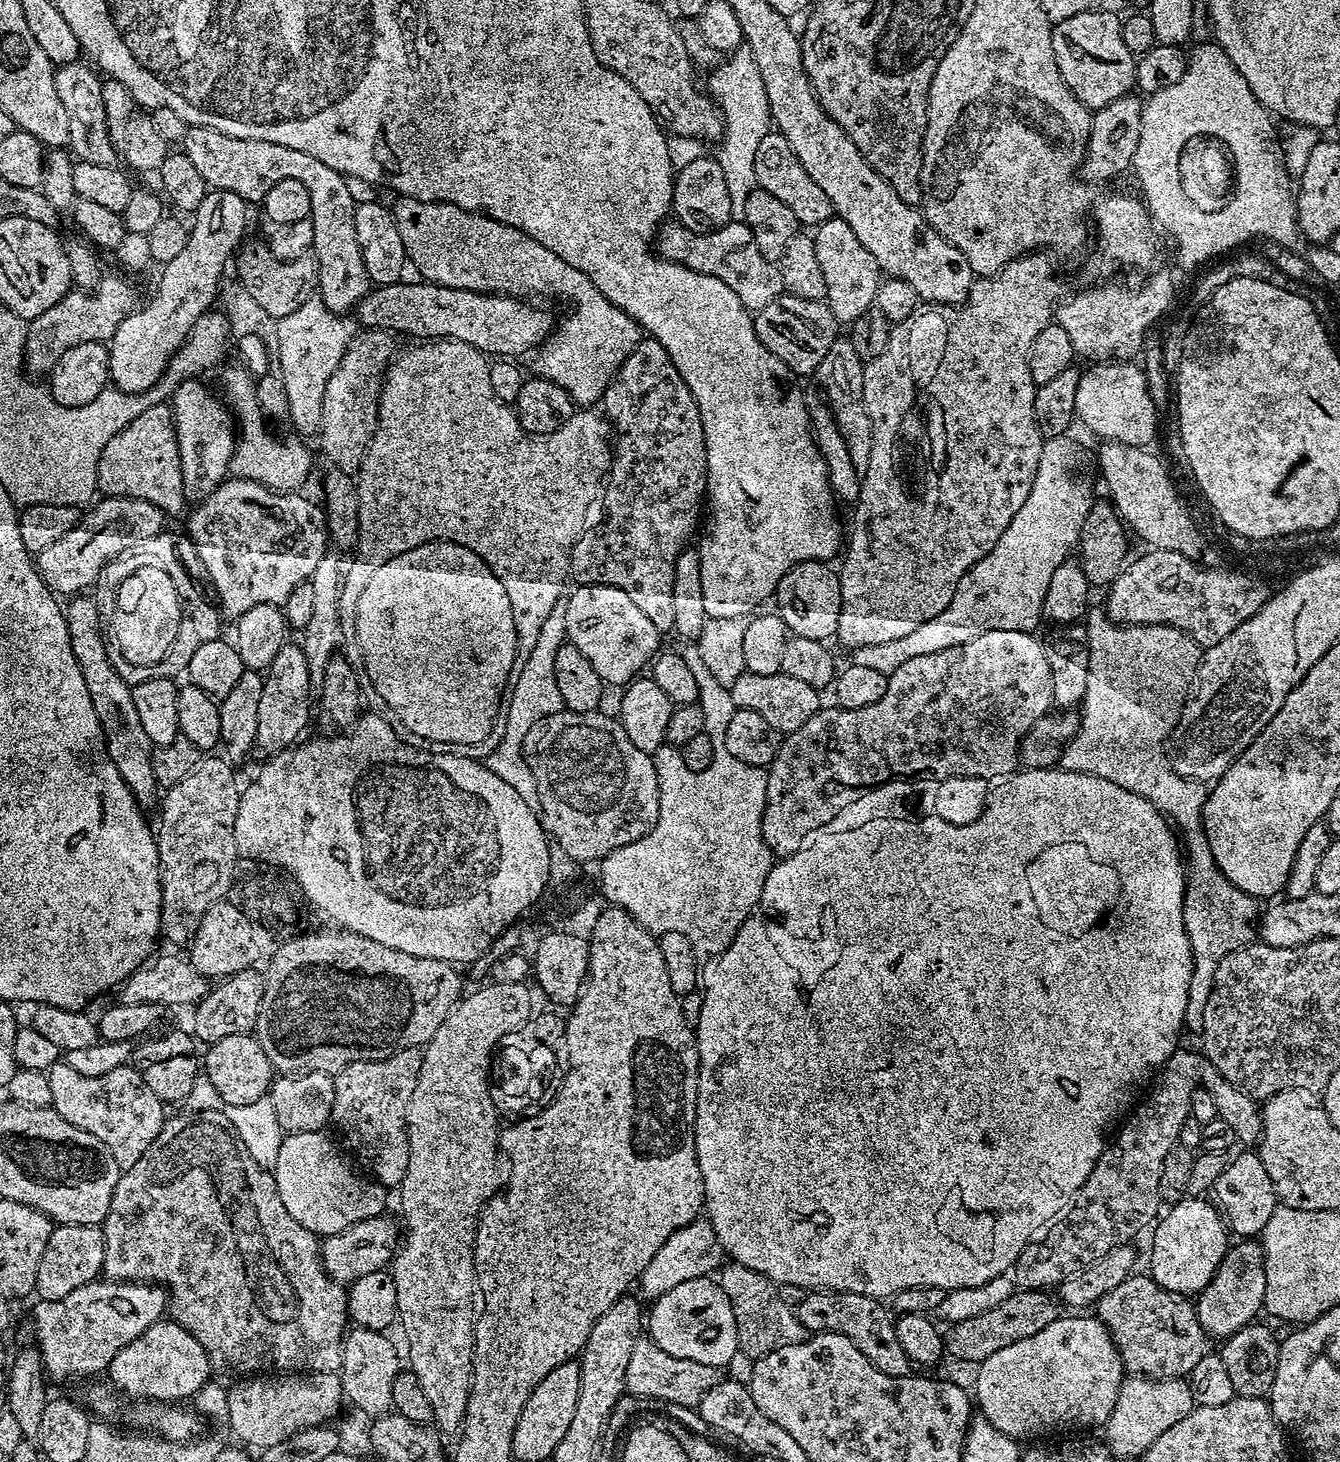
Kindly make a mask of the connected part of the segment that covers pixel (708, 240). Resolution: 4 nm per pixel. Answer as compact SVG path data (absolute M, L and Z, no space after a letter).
M679 222L665 223L658 232L658 252L665 260L722 278L749 310L758 310L786 292L779 267L758 250L754 234L743 222L733 222L713 232L695 232Z

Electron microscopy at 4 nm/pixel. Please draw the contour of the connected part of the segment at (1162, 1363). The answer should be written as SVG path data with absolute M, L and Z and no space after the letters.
M1133 1274L1110 1290L1110 1294L1102 1294L1102 1298L1094 1305L1095 1315L1106 1326L1114 1346L1118 1350L1120 1360L1124 1363L1125 1373L1134 1376L1149 1376L1152 1380L1175 1380L1187 1378L1190 1370L1194 1370L1196 1363L1202 1357L1209 1355L1210 1337L1206 1330L1202 1330L1202 1322L1198 1322L1196 1305L1189 1297L1174 1294L1158 1282L1154 1282L1151 1275Z

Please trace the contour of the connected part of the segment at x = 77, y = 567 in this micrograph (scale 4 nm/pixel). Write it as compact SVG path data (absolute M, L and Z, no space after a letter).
M104 496L92 506L89 512L85 511L81 515L75 526L62 534L62 538L50 542L46 550L37 552L34 556L36 568L46 586L64 598L83 593L92 583L93 587L101 579L105 564L140 546L135 544L148 539L151 541L165 531L166 513L150 502L142 502L142 498Z

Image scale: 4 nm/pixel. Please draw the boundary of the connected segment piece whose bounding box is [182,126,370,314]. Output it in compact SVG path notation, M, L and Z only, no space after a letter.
M206 126L189 127L182 141L182 150L194 162L198 174L207 182L209 189L218 191L233 191L239 198L247 202L263 201L266 190L282 182L282 178L298 178L306 190L310 190L310 206L312 207L311 222L314 226L314 242L312 252L318 262L318 298L332 312L348 314L359 304L360 299L366 295L370 281L366 274L366 262L362 262L362 246L358 246L358 229L354 227L354 214L357 202L352 196L349 181L338 170L330 170L326 162L318 162L311 154L303 150L294 150L291 146L278 146L278 142L266 142L254 138L234 138L230 134L222 134L222 130L214 130Z

